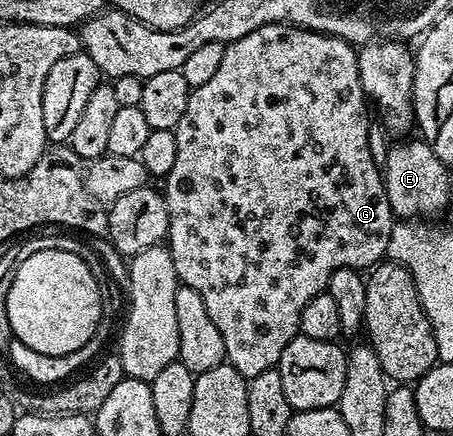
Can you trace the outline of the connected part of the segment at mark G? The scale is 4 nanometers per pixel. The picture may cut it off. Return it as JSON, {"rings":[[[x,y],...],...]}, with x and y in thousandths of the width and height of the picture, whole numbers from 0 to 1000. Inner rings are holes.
{"rings":[[[596,55],[530,85],[519,99],[499,101],[486,158],[477,158],[477,167],[453,195],[422,206],[406,268],[397,268],[393,289],[382,298],[389,314],[389,378],[380,378],[380,388],[362,404],[362,454],[375,491],[371,573],[393,628],[395,651],[433,663],[433,672],[442,672],[450,709],[459,709],[459,727],[468,727],[477,755],[486,755],[486,773],[494,773],[499,823],[545,872],[611,844],[618,810],[627,810],[636,782],[645,782],[651,768],[660,766],[662,718],[671,718],[671,700],[680,700],[689,681],[722,665],[722,649],[737,622],[751,619],[753,612],[817,617],[850,587],[874,495],[861,479],[850,443],[845,394],[832,372],[826,376],[826,356],[817,349],[817,273],[808,266],[808,236],[812,239],[812,220],[799,211],[790,165],[790,117],[762,89],[662,62]],[[508,466],[605,466],[605,507],[583,511],[574,493],[561,498],[561,489],[552,489],[556,502],[543,521],[543,539],[530,539],[521,534],[521,525],[512,525],[530,516],[521,502],[512,502],[517,489],[508,479],[517,475]]]}

